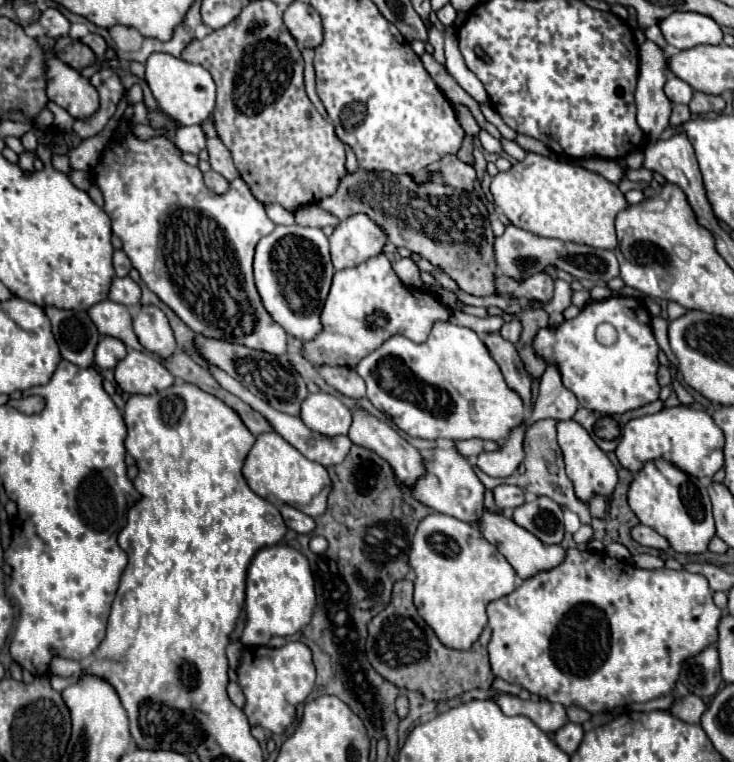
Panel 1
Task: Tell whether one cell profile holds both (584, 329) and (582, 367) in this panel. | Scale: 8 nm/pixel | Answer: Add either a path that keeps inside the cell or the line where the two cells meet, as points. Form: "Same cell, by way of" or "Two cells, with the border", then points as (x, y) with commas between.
Same cell, by way of (581, 348)

